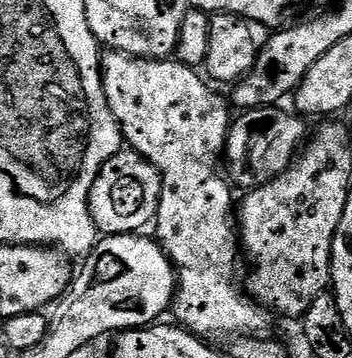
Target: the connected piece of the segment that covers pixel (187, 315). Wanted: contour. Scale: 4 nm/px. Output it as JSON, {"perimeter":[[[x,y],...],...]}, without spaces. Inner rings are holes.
{"perimeter":[[[107,49],[101,55],[100,69],[104,96],[108,100],[108,108],[112,108],[112,116],[116,116],[122,128],[125,145],[135,150],[142,158],[147,158],[162,175],[162,195],[158,201],[156,215],[156,241],[169,256],[170,263],[176,271],[176,289],[172,303],[173,321],[199,336],[269,335],[271,315],[245,293],[240,292],[239,279],[238,282],[234,279],[234,261],[237,260],[238,254],[240,258],[240,234],[236,229],[234,215],[236,198],[234,202],[235,191],[231,183],[220,173],[219,158],[225,151],[226,137],[230,135],[231,107],[228,104],[226,107],[220,98],[214,102],[213,92],[206,87],[207,79],[195,67],[186,66],[177,60],[134,58],[118,50]]]}

